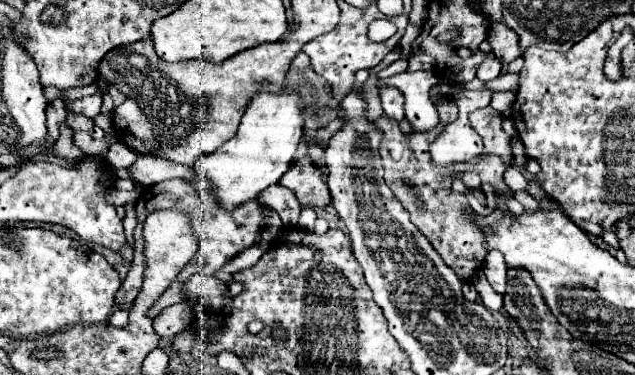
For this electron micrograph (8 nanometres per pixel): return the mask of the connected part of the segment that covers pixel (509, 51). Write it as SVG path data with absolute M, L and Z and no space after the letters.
M492 23L488 31L488 43L492 47L492 53L502 63L510 63L520 56L519 37L504 23Z

